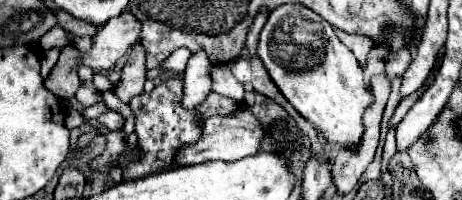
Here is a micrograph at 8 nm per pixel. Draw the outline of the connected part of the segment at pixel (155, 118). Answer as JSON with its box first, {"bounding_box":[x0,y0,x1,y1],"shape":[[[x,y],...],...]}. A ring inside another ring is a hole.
{"bounding_box":[124,76,240,182],"shape":[[[180,76],[176,78],[168,78],[164,82],[160,82],[150,94],[140,94],[136,98],[132,98],[132,112],[136,118],[136,126],[134,132],[138,136],[138,148],[140,154],[138,158],[130,160],[128,166],[124,168],[124,180],[132,182],[150,174],[156,174],[158,170],[166,170],[176,162],[176,154],[180,148],[196,142],[202,134],[204,122],[208,116],[222,116],[222,114],[234,114],[240,110],[240,104],[232,98],[226,98],[218,92],[210,92],[206,96],[206,100],[202,104],[198,104],[194,110],[186,110],[182,106],[182,88],[184,88],[184,80]]]}

